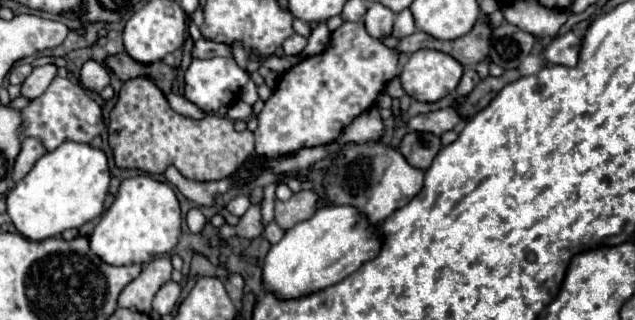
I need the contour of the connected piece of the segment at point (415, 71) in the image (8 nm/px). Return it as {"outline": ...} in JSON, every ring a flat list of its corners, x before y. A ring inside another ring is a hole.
{"outline":[[417,50,401,72,401,86,417,102,437,102,451,94,463,74,463,66,445,52]]}

